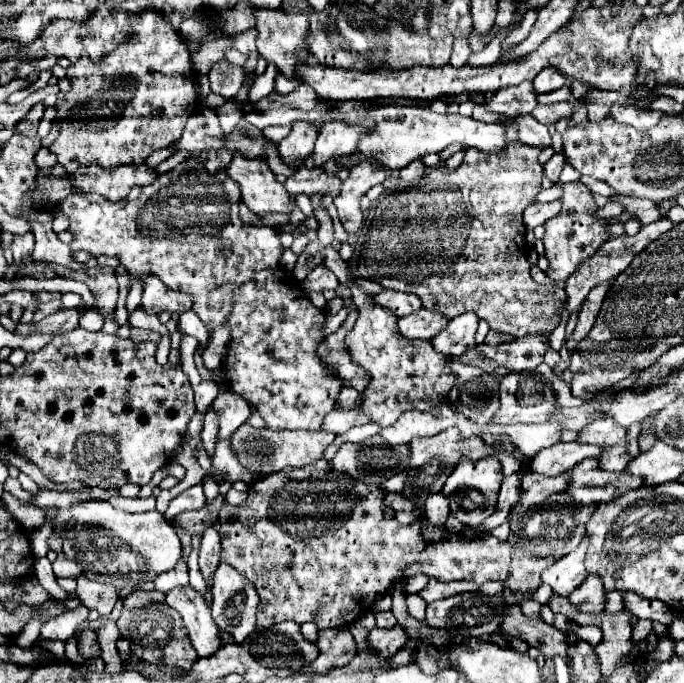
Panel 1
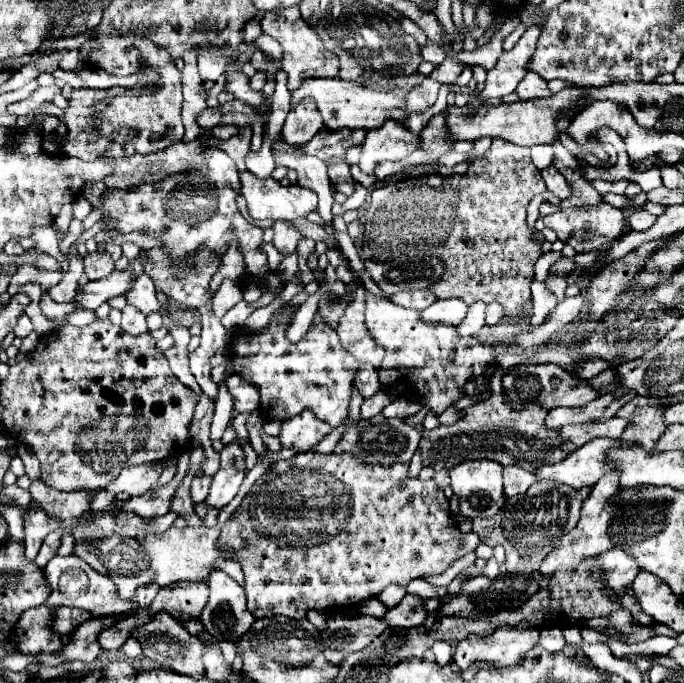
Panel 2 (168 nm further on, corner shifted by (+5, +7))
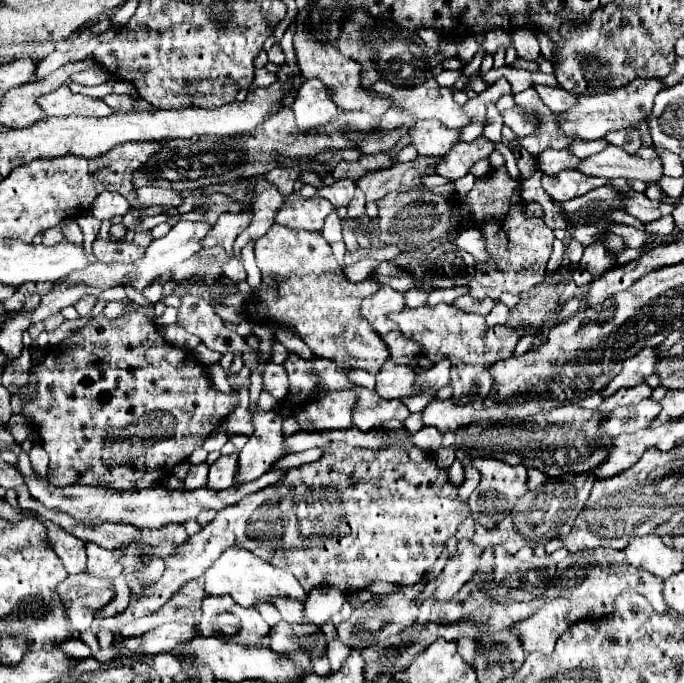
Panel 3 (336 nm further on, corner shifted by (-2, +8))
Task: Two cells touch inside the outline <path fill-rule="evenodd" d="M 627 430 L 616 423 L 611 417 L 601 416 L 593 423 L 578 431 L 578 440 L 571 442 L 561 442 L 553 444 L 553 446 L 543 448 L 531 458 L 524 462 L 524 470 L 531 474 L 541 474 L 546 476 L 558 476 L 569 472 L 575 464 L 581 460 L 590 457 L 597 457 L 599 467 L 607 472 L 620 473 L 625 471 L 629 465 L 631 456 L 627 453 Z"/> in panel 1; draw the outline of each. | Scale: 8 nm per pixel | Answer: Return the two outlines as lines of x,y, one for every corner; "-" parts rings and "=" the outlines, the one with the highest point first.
601,416
578,431
577,442
601,447
601,454
597,456
599,467
607,472
620,473
631,460
626,448
626,432
611,417
=
558,441
553,446
539,450
534,458
524,462
524,470
531,474
558,476
569,472
581,460
600,454
601,447
596,445

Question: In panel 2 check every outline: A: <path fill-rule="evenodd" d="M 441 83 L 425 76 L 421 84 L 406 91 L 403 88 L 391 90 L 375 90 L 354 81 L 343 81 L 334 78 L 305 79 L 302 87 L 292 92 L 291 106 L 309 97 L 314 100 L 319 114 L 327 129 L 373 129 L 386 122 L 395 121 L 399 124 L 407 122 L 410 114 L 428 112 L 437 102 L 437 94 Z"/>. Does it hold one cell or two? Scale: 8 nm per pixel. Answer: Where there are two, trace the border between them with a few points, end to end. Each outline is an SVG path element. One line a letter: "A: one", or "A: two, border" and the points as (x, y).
A: one

